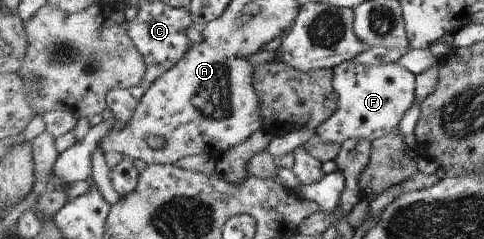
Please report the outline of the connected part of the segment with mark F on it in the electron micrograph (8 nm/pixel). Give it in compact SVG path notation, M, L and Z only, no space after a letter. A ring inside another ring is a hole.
M345 61L333 68L332 86L338 94L335 112L315 128L323 142L343 144L347 139L377 141L398 128L405 112L417 97L417 76L399 62L365 66L361 62Z

